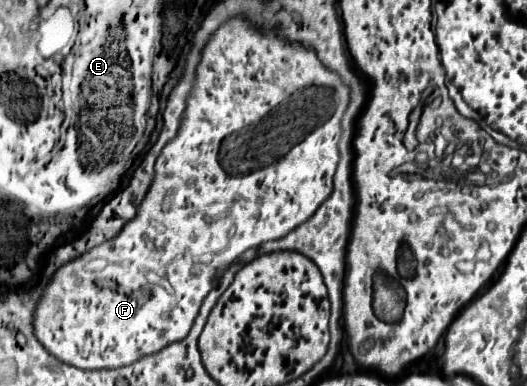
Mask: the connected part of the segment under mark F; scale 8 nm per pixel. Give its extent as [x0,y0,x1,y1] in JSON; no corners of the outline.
[35,18,349,370]

